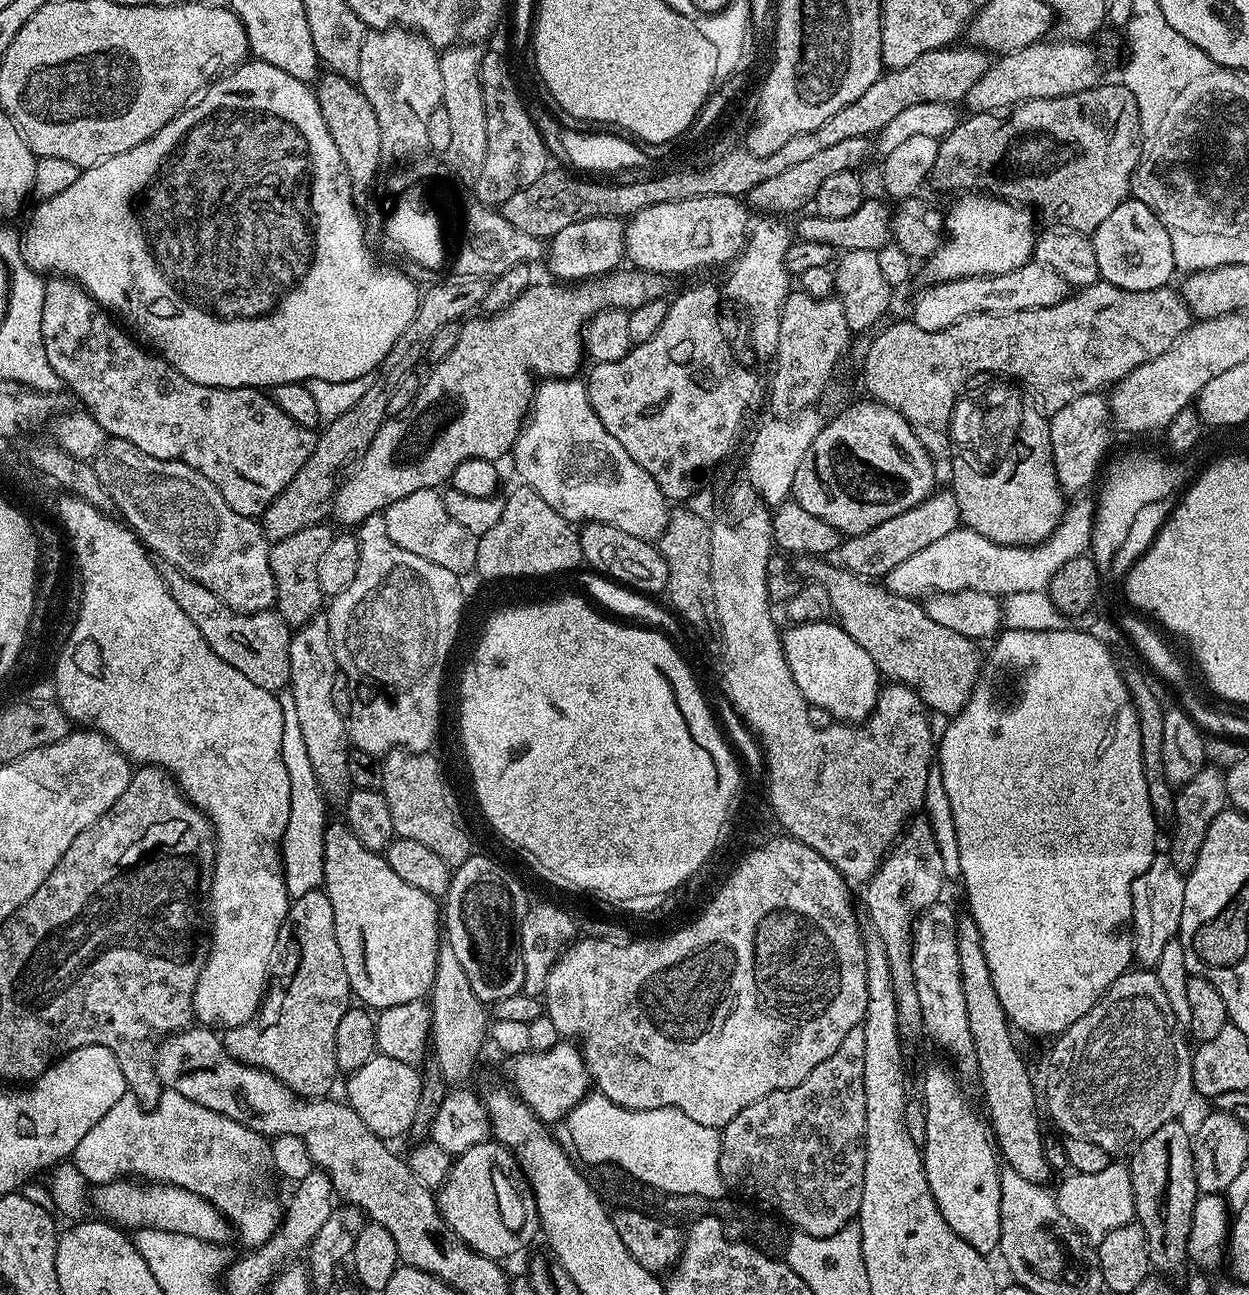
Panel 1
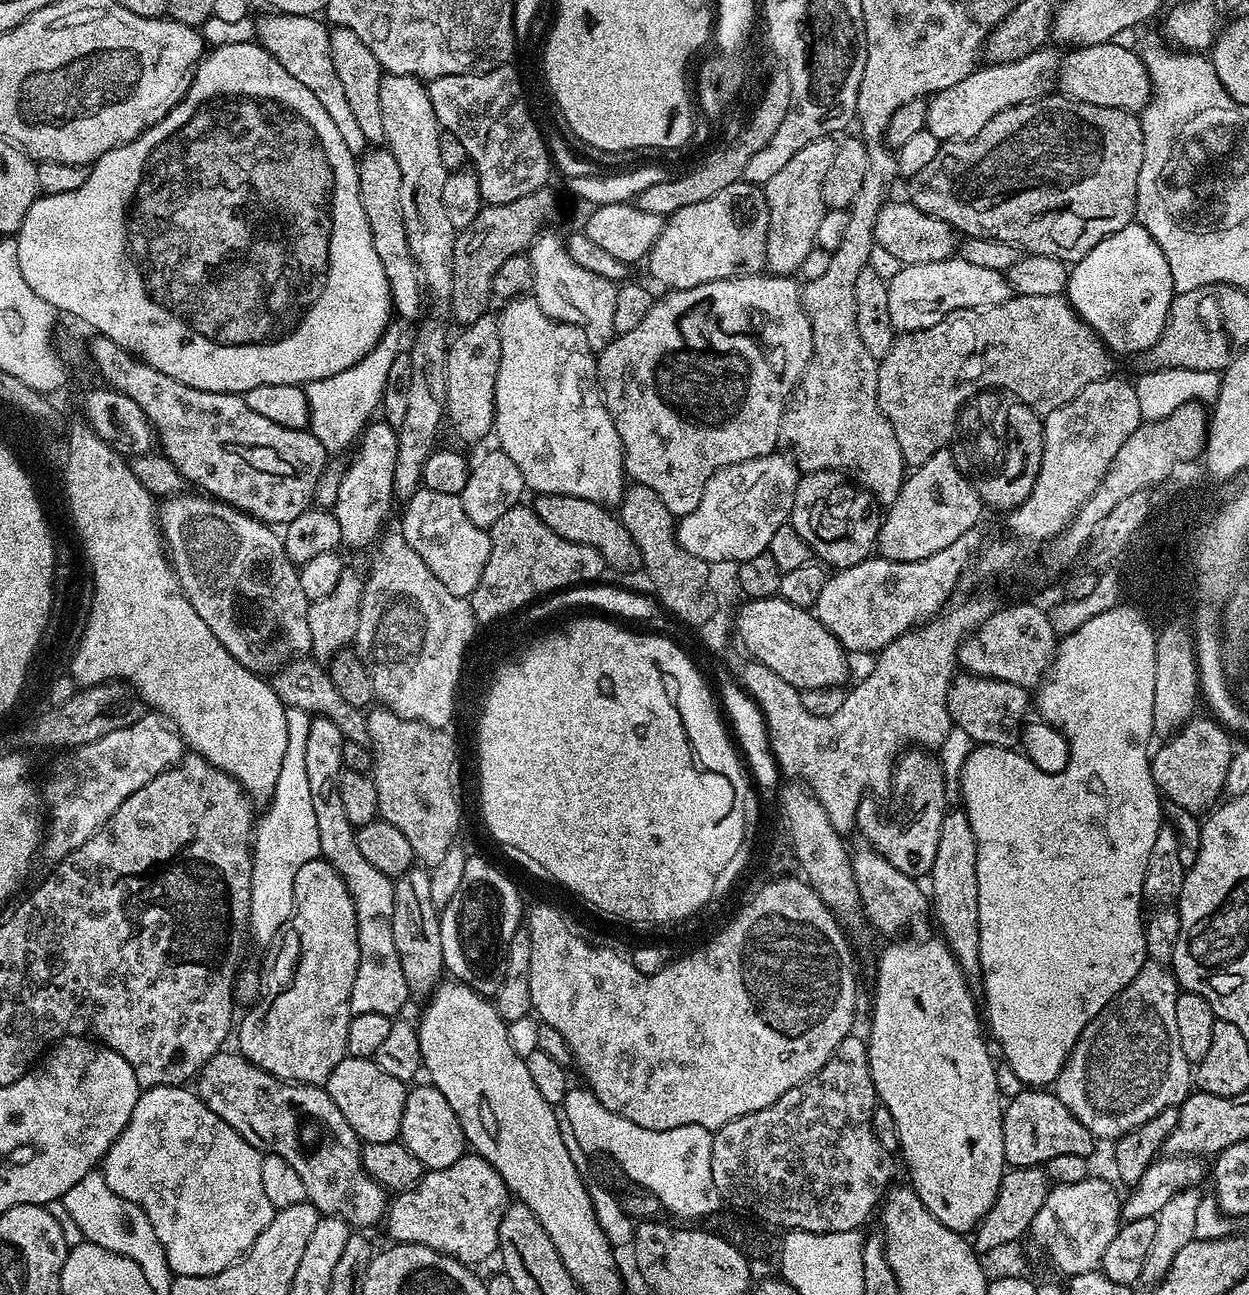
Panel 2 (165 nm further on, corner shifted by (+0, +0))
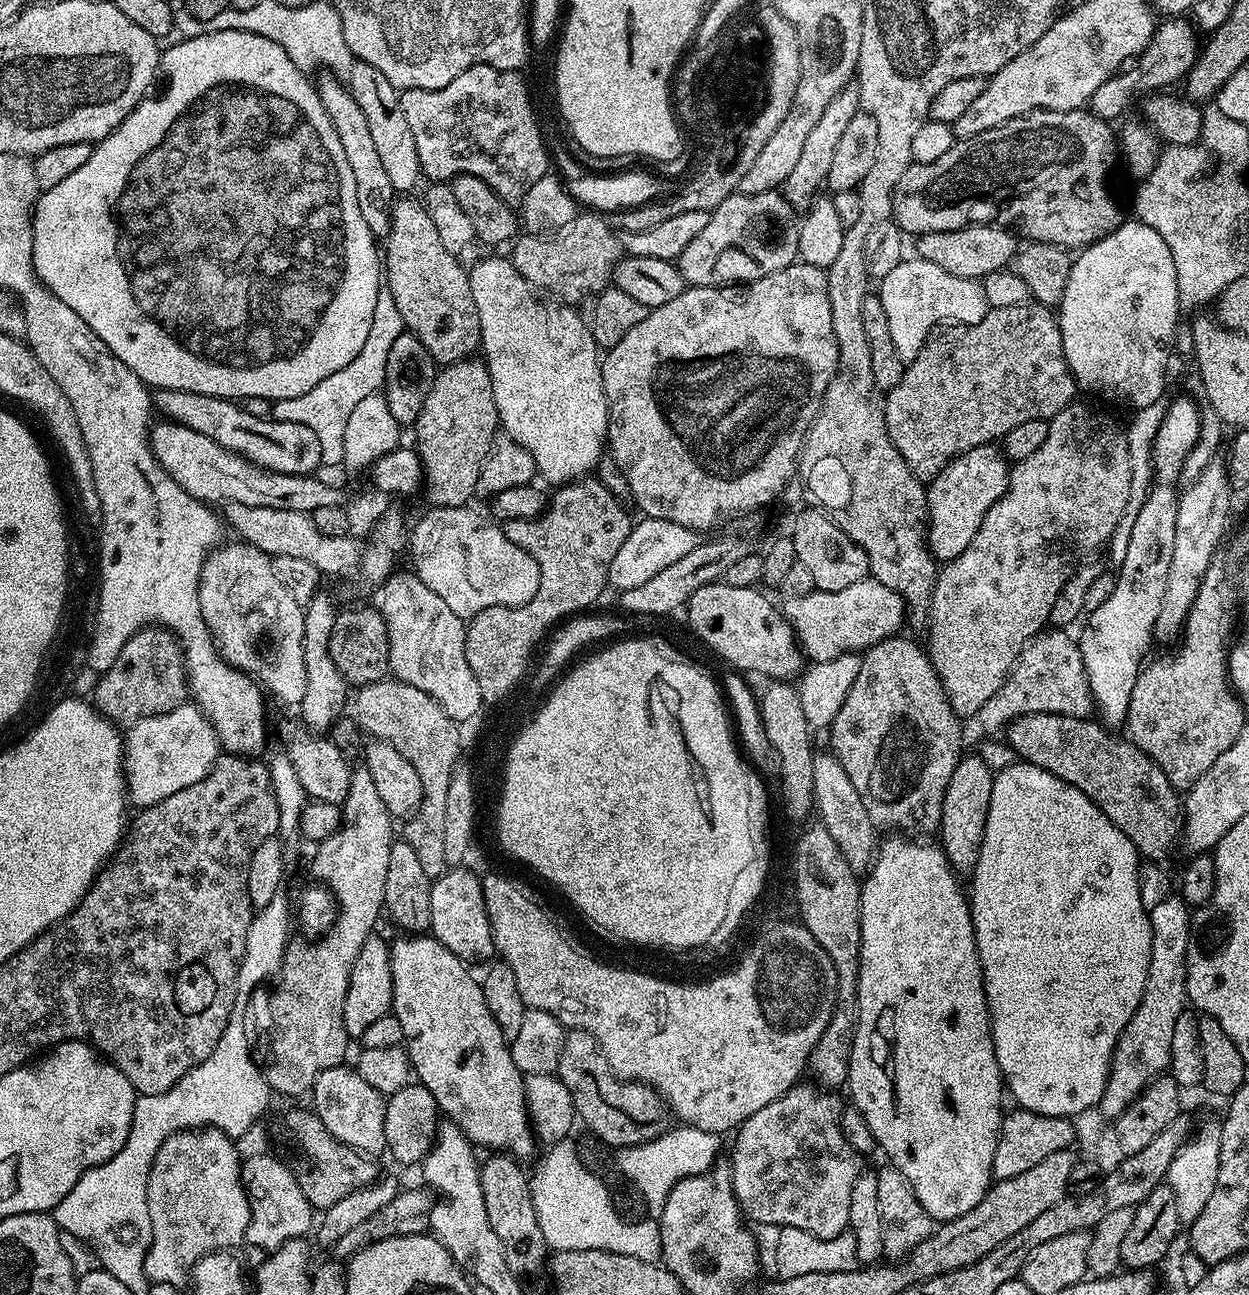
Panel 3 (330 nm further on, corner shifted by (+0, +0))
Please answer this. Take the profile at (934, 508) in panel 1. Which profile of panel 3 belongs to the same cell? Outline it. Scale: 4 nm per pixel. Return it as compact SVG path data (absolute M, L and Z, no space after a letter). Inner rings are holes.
M995 443L974 446L966 454L956 456L927 485L928 493L928 549L937 561L958 558L962 550L974 542L986 510L1002 498L1008 489L1009 461Z

